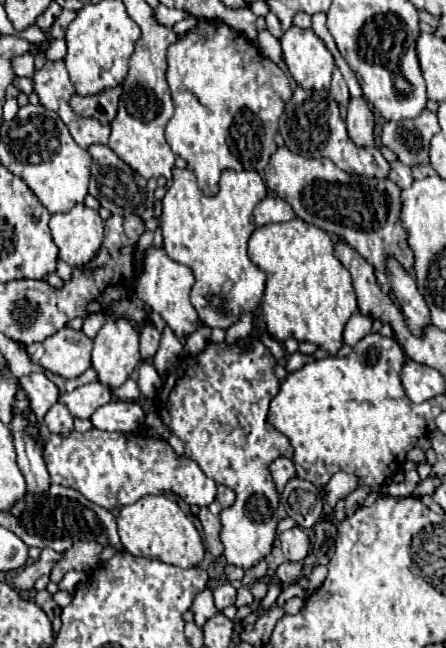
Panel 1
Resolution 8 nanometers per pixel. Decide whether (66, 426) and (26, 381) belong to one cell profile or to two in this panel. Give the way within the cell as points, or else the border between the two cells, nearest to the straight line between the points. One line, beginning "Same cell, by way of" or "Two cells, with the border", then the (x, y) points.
Two cells, with the border (42, 423), (44, 421), (45, 414), (49, 411), (49, 408), (51, 408), (53, 404), (56, 404), (58, 401), (60, 401)

